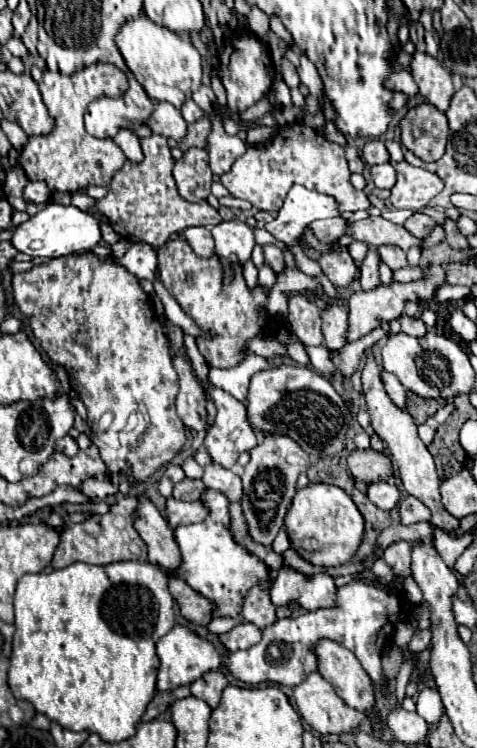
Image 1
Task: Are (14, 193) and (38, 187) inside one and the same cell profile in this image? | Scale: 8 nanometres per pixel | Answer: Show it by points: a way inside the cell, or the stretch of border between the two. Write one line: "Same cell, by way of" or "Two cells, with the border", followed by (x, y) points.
Two cells, with the border (29, 181), (28, 184), (26, 184), (26, 187), (23, 191), (24, 200), (28, 204), (43, 204), (48, 202), (52, 198)

